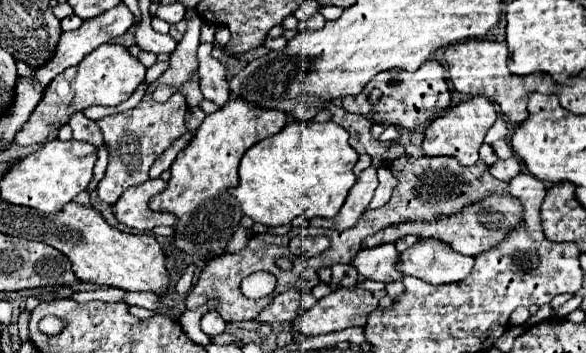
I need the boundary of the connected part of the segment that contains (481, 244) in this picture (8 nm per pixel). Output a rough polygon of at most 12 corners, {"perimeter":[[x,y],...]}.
{"perimeter":[[489,196],[431,222],[389,226],[363,248],[407,234],[437,238],[465,256],[499,246],[523,220],[523,204]]}

